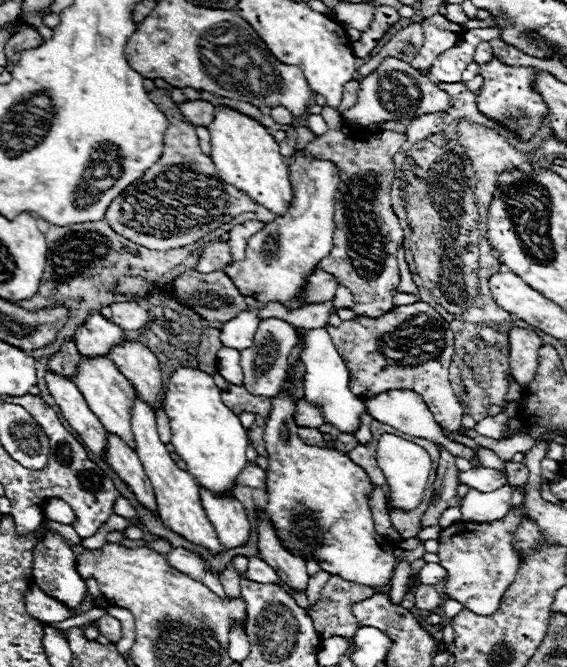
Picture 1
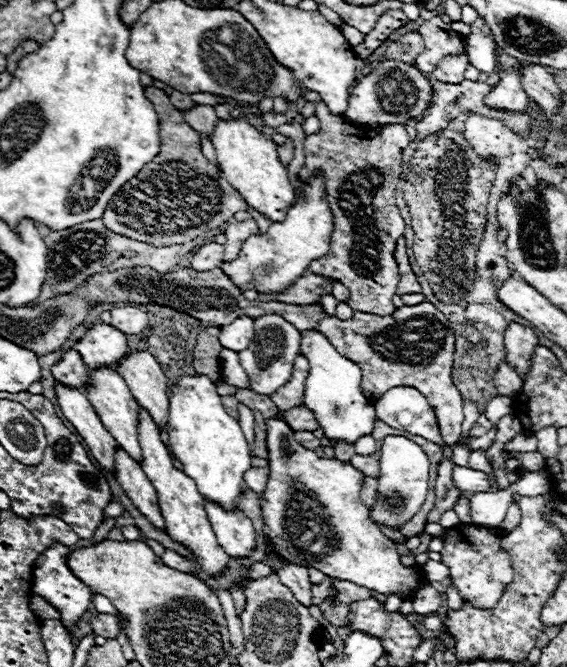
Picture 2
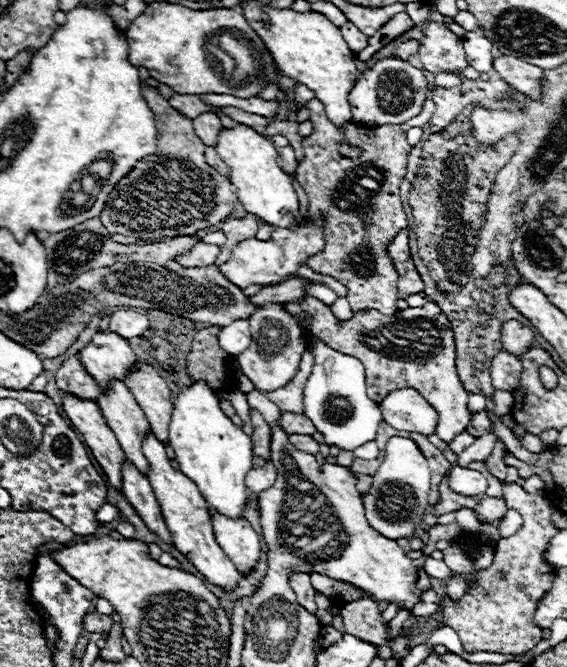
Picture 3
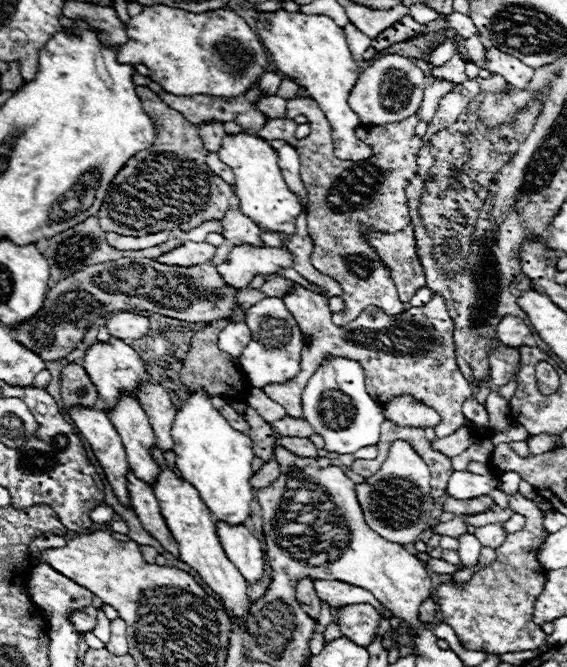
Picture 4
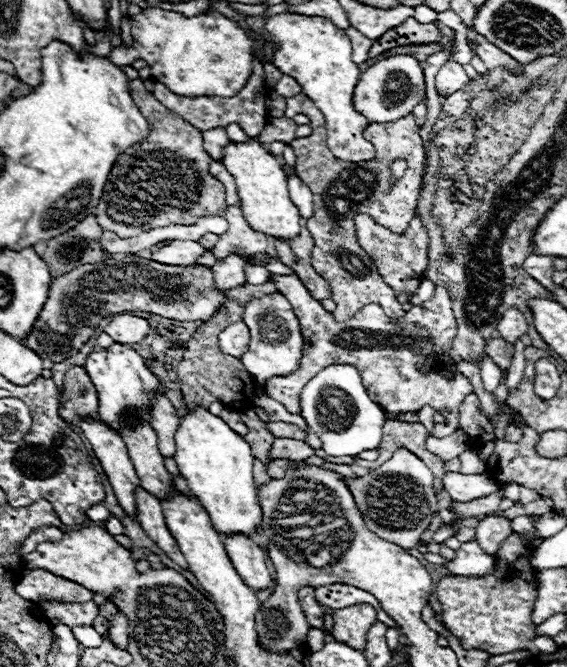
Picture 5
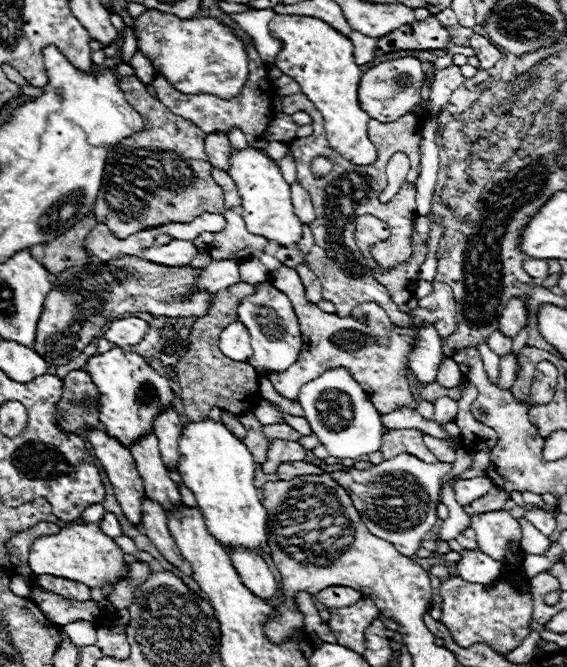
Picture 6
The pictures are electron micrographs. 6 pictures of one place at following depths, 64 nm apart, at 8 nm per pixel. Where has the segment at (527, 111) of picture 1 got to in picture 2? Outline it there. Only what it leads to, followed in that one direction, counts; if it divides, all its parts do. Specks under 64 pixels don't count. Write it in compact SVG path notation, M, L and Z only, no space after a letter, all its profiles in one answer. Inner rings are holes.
M496 66L496 72L500 74L500 84L490 92L490 96L486 98L486 104L492 108L518 110L518 112L530 110L534 106L534 102L528 98L528 94L524 94L524 90L520 86L520 74L502 70L498 66Z

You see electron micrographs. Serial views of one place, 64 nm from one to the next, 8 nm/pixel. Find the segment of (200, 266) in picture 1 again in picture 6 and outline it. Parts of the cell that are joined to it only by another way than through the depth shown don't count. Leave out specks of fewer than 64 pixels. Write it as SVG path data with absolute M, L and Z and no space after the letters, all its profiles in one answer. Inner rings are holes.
M174 240L168 246L150 246L144 250L144 260L160 266L188 266L188 262L198 254L198 248L186 240Z

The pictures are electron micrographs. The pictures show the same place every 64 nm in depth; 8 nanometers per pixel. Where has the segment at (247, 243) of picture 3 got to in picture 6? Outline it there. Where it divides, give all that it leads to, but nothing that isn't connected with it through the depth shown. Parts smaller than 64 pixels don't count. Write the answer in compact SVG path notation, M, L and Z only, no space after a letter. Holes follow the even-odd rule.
M218 260L218 262L210 262L208 266L202 268L202 274L190 286L190 292L194 290L194 286L200 290L206 290L206 292L218 292L218 290L224 290L236 282L240 282L238 262Z

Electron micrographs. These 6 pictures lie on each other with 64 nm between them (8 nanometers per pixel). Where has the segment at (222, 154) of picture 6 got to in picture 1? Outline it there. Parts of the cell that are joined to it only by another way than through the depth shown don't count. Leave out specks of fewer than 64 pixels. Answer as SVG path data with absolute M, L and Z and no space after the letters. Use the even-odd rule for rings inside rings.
M190 100L184 106L180 106L180 112L184 114L186 122L194 126L208 128L210 122L214 120L214 106L206 100Z

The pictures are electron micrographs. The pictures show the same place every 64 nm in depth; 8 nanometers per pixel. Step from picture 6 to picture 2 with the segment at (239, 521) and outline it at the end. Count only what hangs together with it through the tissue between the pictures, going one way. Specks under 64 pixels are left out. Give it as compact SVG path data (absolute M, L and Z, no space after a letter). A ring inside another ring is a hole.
M182 376L172 388L168 440L172 454L180 460L182 472L188 474L206 500L234 510L242 494L244 472L252 468L250 448L240 424L224 410L216 386L206 376Z

